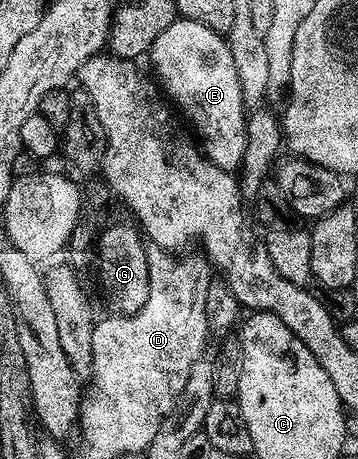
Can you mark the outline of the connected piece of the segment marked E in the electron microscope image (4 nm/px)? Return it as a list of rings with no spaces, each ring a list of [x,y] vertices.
[[[176,18],[172,26],[156,38],[148,60],[154,63],[153,75],[161,91],[179,113],[182,111],[194,123],[204,155],[220,166],[220,170],[237,173],[244,158],[248,105],[242,96],[227,37],[195,20]]]

